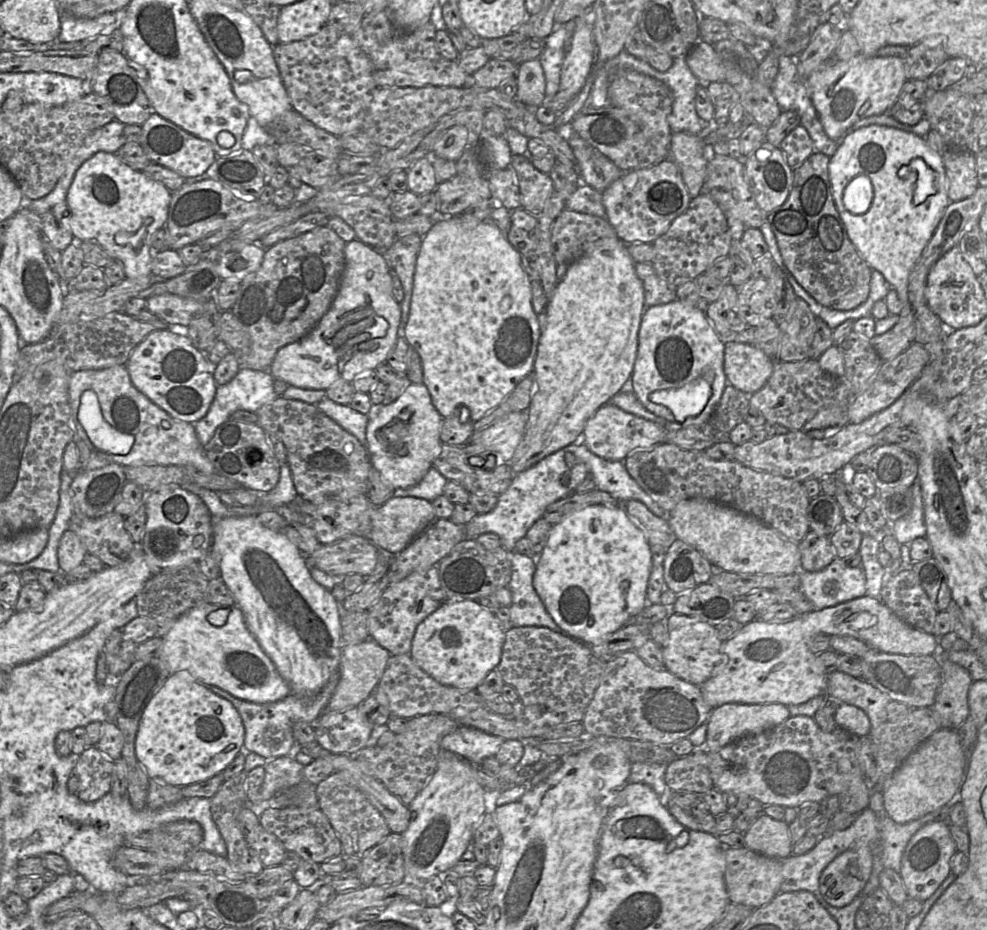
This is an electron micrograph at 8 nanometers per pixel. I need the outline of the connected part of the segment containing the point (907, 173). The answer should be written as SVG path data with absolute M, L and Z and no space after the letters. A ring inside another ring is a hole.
M869 125L865 127L861 127L852 133L846 135L845 137L841 137L839 140L839 147L836 151L836 153L830 158L829 161L829 178L832 186L832 196L837 208L837 211L842 219L842 221L845 224L848 236L861 255L861 257L865 260L865 262L872 268L872 270L879 271L887 280L887 282L890 284L891 289L894 289L897 292L898 298L901 302L901 312L899 314L899 320L897 324L887 331L886 333L874 336L871 339L871 342L877 351L878 355L882 359L882 361L890 361L896 358L899 354L901 354L903 351L908 349L908 347L915 341L915 318L914 318L914 310L912 308L909 295L908 295L908 280L909 276L921 257L924 249L926 248L927 244L931 240L940 220L943 217L943 214L947 208L947 206L951 203L949 200L948 194L947 194L947 175L944 168L943 163L943 157L942 153L934 150L929 146L926 139L920 136L917 136L911 132L907 132L901 129L893 128L893 127L887 127L887 126L881 126L881 125ZM857 176L867 176L873 185L873 191L874 191L874 197L873 202L870 207L870 209L862 214L862 215L855 215L849 212L843 202L843 196L844 191L847 185Z

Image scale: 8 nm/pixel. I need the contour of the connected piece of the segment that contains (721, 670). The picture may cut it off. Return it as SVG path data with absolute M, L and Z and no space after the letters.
M865 595L821 610L798 614L786 623L753 620L740 629L721 647L721 661L706 682L700 685L705 702L712 708L725 703L764 704L782 703L786 706L801 704L811 698L827 694L827 674L818 662L817 654L810 650L812 638L817 634L852 636L865 642L871 649L886 653L933 655L938 638L914 628L895 615L880 598Z

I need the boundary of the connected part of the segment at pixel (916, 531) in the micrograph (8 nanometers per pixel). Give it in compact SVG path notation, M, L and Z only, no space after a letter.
M919 480L912 485L912 498L911 510L893 524L894 537L900 544L910 544L914 539L926 535L922 489Z

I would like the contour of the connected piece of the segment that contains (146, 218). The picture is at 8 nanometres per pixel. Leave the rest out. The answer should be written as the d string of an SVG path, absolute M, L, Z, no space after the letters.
M103 151L79 167L66 197L73 236L81 241L96 242L122 264L129 279L152 274L152 236L165 227L170 202L171 191L162 183L131 168L117 154Z

